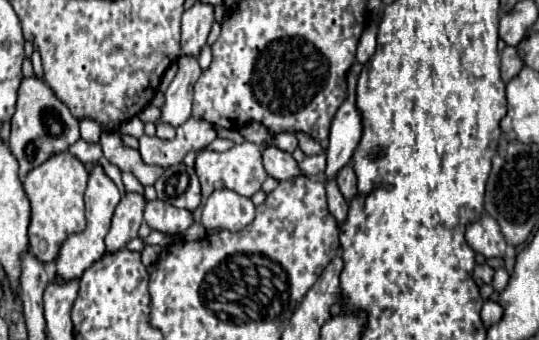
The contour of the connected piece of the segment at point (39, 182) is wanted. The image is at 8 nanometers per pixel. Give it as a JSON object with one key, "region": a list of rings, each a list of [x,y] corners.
{"region":[[[70,152],[56,154],[54,158],[46,160],[42,166],[36,166],[24,178],[24,190],[32,204],[32,222],[30,222],[30,252],[42,262],[50,264],[58,258],[62,242],[76,232],[86,228],[84,220],[84,190],[86,190],[88,170],[86,166],[76,160]]]}

